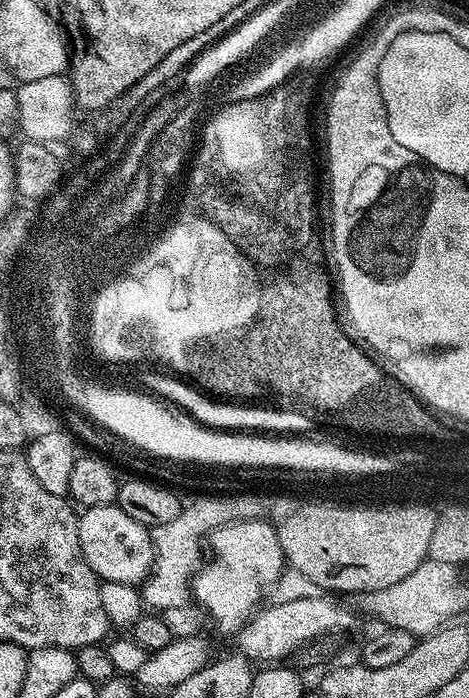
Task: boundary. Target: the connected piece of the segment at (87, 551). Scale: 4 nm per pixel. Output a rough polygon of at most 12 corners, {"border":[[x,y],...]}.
{"border":[[117,503],[78,516],[81,557],[101,581],[152,573],[149,525]]}

